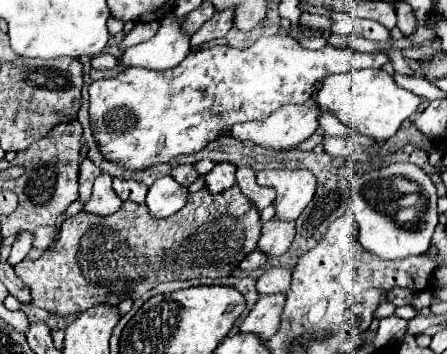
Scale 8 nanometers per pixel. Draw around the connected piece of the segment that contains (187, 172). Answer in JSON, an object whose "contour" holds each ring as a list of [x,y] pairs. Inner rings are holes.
{"contour":[[[178,164],[172,168],[172,176],[182,184],[182,186],[190,186],[196,178],[198,178],[198,172],[188,166],[188,164]]]}

